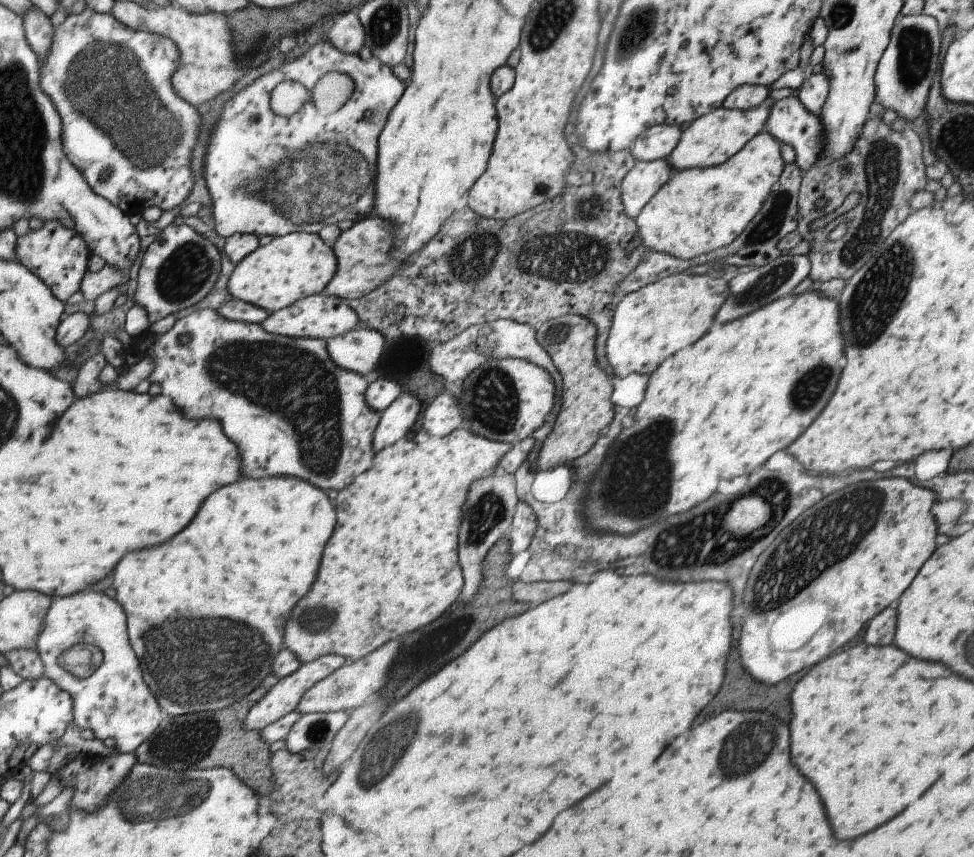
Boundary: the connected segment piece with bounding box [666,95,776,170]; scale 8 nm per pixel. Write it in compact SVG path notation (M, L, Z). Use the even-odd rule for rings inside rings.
M769 95L760 106L752 110L736 110L718 107L712 112L697 118L678 140L678 146L666 157L668 164L674 168L684 169L693 167L718 166L734 156L741 148L744 148L752 138L765 130L766 120L770 114L770 108L776 100Z

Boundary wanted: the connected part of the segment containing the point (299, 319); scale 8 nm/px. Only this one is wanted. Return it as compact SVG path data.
M324 293L307 296L293 305L270 313L268 318L261 324L262 330L270 334L280 334L282 336L294 338L313 338L330 340L335 336L348 334L360 326L360 318L356 311L342 302L338 297L332 297Z

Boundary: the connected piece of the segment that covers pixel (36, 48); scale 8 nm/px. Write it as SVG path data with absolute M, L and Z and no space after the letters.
M32 7L30 10L26 10L26 14L24 14L23 25L26 38L41 65L44 56L48 54L48 50L52 46L54 34L52 23L42 11L38 12L38 10L34 10L34 7Z

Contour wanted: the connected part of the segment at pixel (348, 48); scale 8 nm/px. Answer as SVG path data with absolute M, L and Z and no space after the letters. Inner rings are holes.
M346 12L336 17L329 29L332 46L346 54L359 54L364 46L364 27L355 12Z

